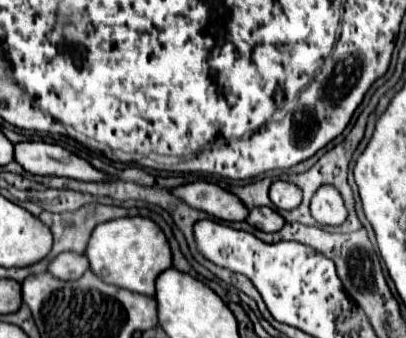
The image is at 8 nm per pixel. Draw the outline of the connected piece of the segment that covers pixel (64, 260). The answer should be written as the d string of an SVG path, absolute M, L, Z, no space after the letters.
M60 253L50 265L48 273L56 279L80 279L88 269L88 259L78 253Z

